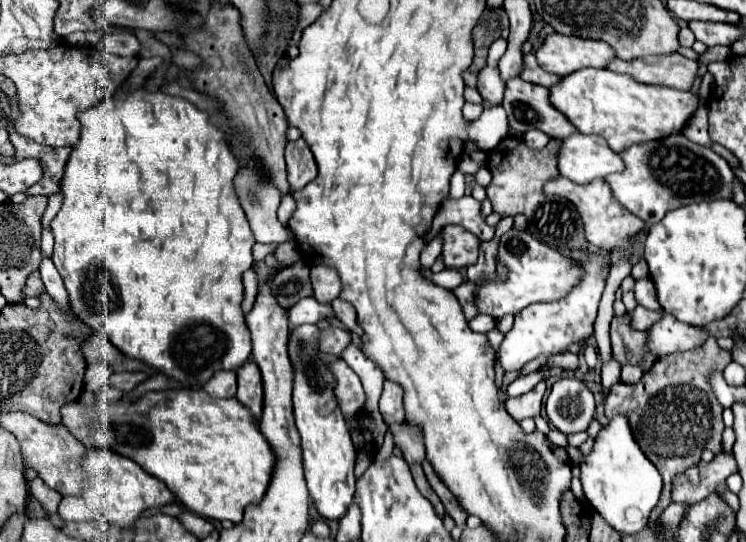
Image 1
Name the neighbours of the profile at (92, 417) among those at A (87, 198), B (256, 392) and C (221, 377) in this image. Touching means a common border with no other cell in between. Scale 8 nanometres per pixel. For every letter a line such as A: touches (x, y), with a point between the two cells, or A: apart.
A: touches (192, 387)
B: touches (247, 408)
C: touches (215, 397)

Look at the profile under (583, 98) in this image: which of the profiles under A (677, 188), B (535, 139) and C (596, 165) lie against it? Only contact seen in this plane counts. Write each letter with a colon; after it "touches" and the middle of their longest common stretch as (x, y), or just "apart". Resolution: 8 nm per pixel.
A: touches (650, 141)
B: apart
C: touches (602, 139)

